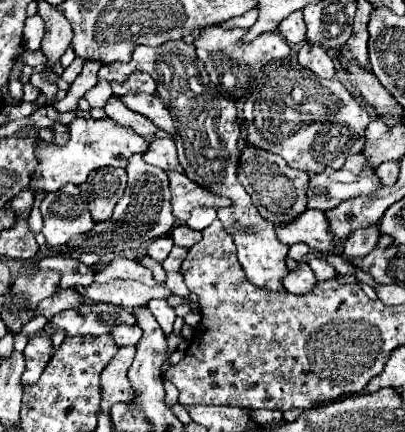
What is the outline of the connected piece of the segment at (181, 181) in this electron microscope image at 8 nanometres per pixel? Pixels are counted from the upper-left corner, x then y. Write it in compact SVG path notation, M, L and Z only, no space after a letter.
M172 171L172 173L168 173L168 179L170 179L170 193L172 193L172 199L170 199L172 215L180 223L184 223L188 219L190 211L196 209L196 207L220 209L220 207L230 207L232 205L230 199L216 197L216 195L208 193L206 189L192 183L184 173Z

